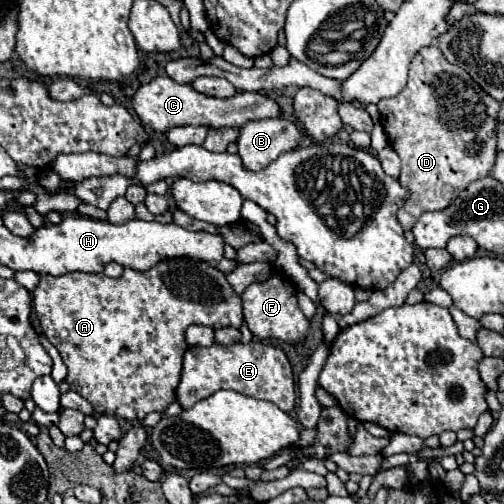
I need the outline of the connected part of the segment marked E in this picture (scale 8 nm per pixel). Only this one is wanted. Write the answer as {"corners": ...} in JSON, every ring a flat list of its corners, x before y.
{"corners":[[251,340,249,344,235,342,231,346,213,344,209,348,193,346,187,348,183,360,181,382,177,388,177,400,183,408,191,408,199,400,211,396,217,390,235,390,239,394,267,400,277,404,283,412,291,412,295,408,295,382,291,364,281,346,273,346,261,340]]}

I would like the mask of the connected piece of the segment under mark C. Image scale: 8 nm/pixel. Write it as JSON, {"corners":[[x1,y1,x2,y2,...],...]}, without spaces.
{"corners":[[167,76,141,86,133,98,133,108,143,124,157,132,167,132,177,126,213,126,213,128,243,128,249,120,281,116,279,104,261,92,235,92,229,98,213,98,197,92,191,84,177,84]]}

